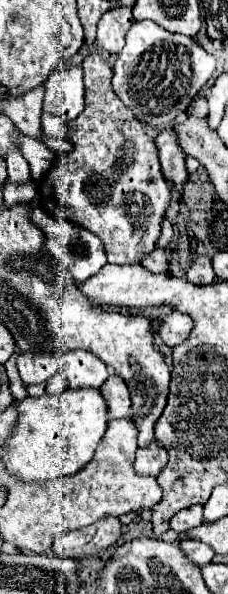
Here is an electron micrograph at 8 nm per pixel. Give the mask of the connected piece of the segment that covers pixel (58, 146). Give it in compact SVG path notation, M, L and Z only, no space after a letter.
M42 133L42 141L44 141L44 145L46 145L52 153L68 153L68 151L72 149L72 145L70 145L68 141L58 141L58 139L54 139L54 137L46 137L46 133Z

